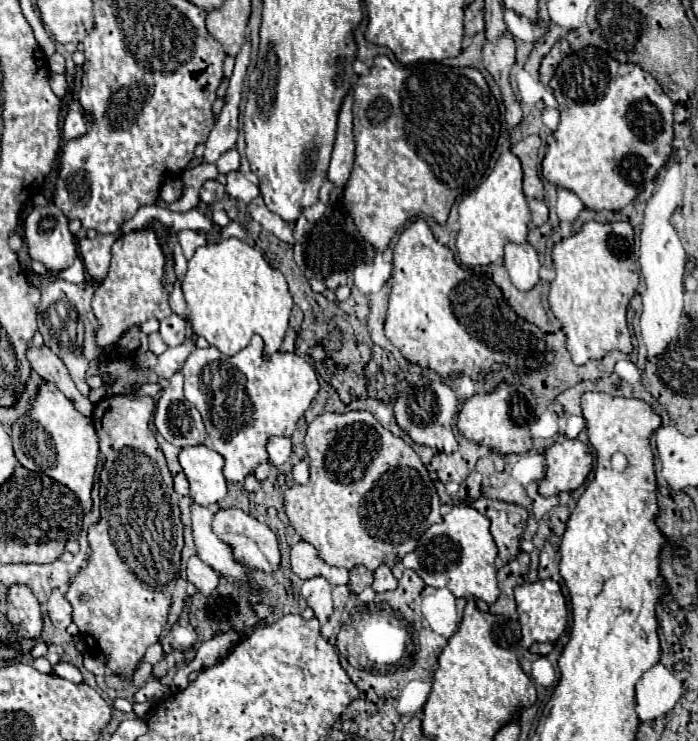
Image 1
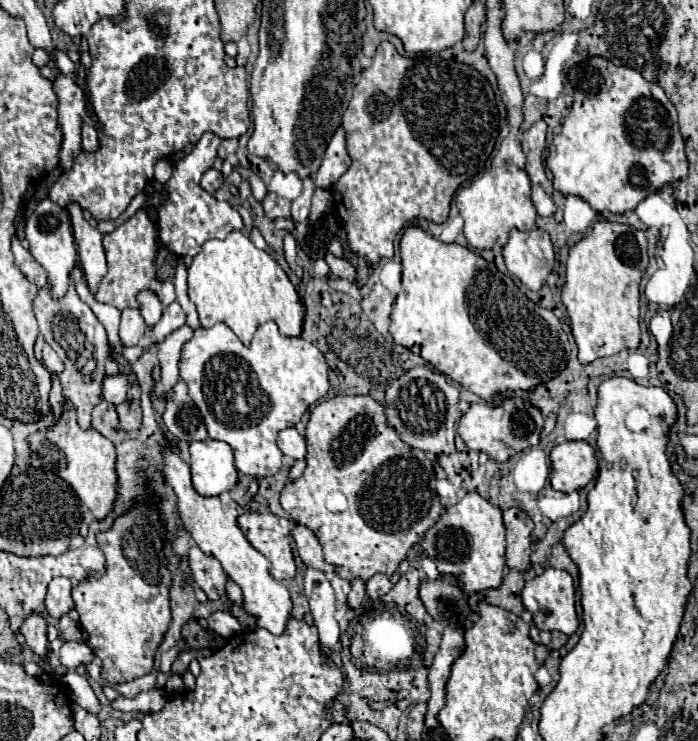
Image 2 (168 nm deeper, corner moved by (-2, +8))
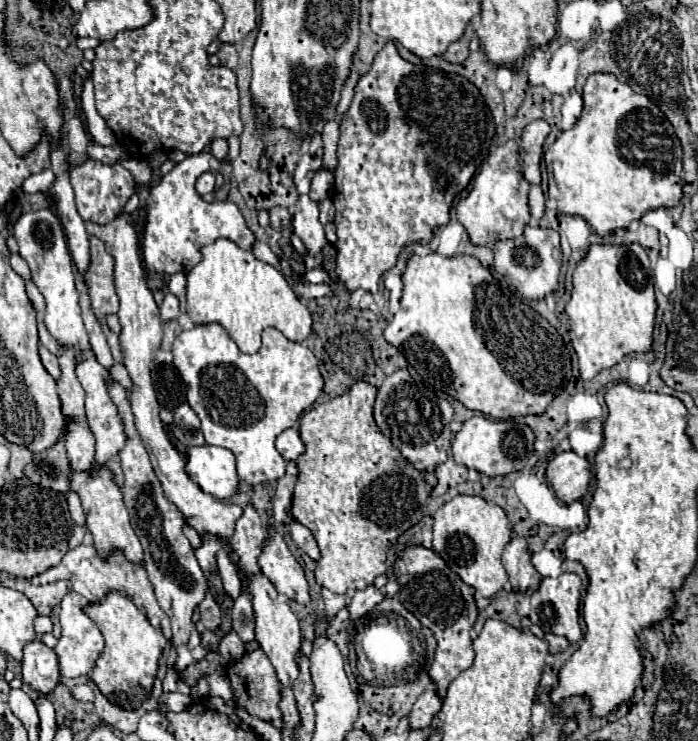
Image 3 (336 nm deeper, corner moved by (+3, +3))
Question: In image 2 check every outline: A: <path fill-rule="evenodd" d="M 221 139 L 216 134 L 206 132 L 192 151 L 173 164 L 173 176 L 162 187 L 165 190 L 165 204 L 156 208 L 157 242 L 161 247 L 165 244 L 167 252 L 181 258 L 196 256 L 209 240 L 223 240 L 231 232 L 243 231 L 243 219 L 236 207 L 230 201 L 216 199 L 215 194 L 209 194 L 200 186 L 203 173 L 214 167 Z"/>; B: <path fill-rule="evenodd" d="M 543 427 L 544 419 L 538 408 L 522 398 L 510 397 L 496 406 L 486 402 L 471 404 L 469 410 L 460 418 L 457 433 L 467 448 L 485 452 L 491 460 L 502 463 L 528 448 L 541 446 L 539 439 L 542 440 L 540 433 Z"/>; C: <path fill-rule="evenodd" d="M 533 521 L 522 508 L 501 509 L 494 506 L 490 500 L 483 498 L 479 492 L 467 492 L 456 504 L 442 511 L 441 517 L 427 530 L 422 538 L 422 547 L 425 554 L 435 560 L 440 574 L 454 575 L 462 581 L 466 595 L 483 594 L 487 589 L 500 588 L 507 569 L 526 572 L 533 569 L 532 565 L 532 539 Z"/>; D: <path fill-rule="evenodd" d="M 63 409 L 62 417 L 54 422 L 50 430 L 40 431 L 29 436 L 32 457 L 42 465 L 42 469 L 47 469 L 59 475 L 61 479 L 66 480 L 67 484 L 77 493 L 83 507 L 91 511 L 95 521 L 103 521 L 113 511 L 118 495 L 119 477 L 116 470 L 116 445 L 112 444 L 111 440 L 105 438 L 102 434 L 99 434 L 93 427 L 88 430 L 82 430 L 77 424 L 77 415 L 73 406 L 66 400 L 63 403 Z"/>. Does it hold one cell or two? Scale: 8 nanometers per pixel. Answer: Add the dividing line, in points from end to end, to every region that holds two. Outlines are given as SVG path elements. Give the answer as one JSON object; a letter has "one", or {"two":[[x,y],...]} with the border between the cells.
{"A":"one","B":"one","C":{"two":[[502,509],[501,515],[505,529],[505,566],[507,568]]},"D":"one"}

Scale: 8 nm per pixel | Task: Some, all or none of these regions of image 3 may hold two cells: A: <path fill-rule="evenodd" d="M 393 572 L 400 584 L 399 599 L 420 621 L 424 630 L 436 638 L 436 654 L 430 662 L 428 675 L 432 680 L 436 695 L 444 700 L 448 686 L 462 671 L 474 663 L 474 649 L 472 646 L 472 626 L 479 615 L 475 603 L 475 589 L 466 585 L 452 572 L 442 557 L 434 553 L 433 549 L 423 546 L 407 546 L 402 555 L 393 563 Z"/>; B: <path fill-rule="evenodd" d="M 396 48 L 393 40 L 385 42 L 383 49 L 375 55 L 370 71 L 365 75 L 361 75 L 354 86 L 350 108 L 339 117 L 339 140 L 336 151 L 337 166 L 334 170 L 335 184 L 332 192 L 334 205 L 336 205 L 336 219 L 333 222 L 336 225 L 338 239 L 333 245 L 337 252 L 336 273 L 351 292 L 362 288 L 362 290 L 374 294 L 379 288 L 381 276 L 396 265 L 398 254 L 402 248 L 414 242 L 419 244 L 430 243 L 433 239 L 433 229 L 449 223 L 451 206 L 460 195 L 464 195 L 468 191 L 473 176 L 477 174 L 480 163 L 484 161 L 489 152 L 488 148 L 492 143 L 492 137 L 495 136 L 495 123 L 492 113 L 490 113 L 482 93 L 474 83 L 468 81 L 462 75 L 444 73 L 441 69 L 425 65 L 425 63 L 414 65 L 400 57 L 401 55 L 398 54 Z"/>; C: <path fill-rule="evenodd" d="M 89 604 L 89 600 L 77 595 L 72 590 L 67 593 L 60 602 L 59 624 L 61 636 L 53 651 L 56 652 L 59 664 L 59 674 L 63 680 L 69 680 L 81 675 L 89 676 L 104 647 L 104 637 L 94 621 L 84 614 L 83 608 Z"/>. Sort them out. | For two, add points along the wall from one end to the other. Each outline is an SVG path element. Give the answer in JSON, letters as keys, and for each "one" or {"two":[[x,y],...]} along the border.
{"A":"one","B":"one","C":"one"}

